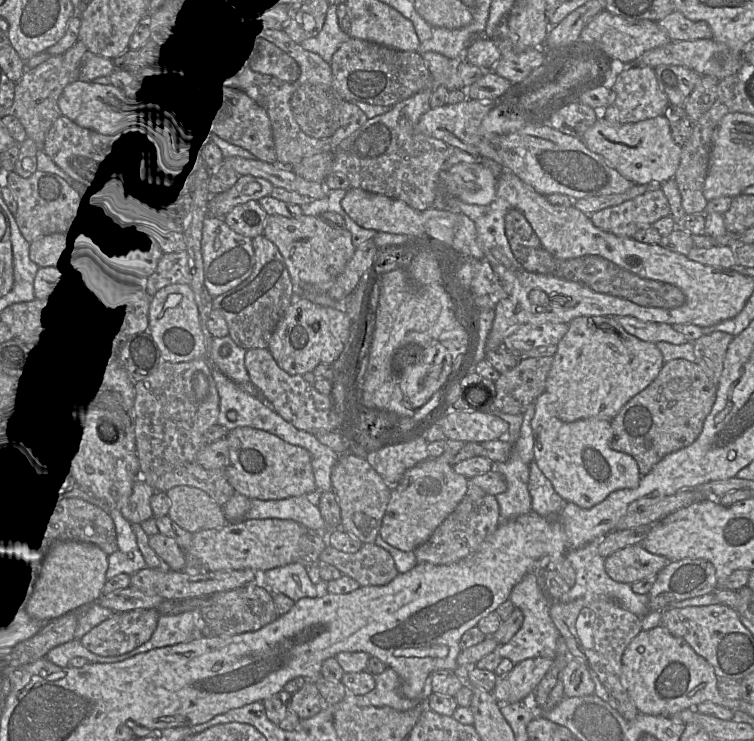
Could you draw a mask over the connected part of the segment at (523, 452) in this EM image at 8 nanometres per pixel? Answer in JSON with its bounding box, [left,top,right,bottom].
[491,402,535,521]

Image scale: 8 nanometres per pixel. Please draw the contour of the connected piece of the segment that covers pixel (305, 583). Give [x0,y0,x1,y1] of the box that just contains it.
[265,561,328,602]

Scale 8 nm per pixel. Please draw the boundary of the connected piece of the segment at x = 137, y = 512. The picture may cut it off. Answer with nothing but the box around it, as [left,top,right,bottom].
[120,479,154,524]

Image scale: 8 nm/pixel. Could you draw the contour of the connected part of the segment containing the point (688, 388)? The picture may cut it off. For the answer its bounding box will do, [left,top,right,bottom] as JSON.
[611,358,717,474]

